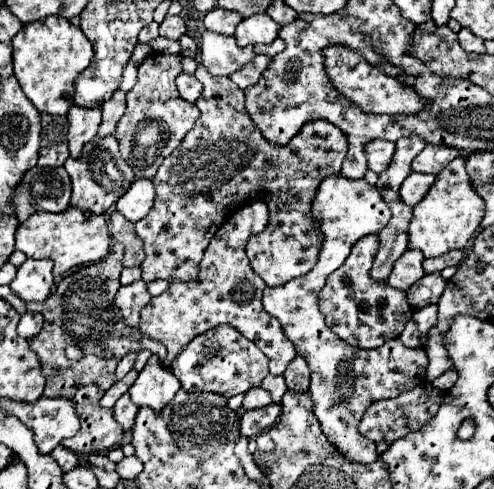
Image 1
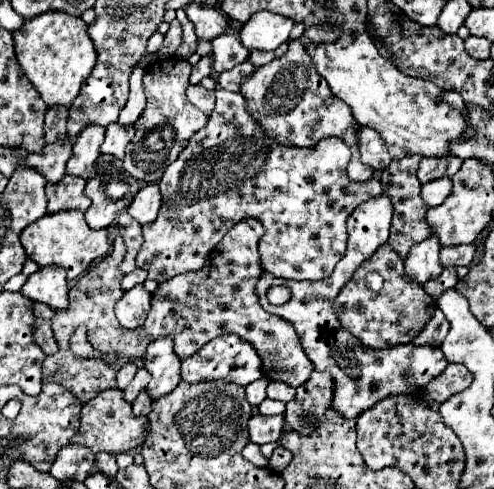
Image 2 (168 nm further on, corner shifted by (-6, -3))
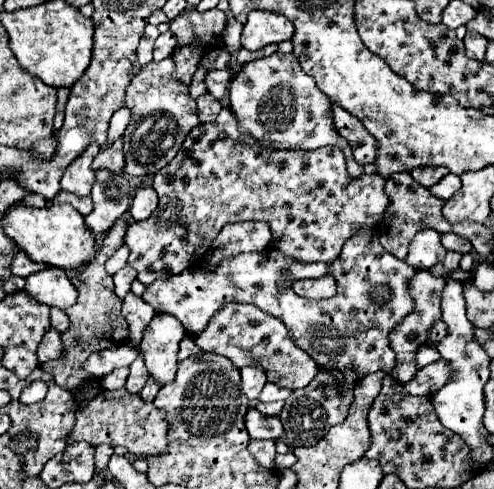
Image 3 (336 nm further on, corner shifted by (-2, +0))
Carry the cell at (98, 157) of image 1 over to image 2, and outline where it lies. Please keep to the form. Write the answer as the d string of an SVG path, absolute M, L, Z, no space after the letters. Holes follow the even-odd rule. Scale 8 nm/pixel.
M100 155L98 163L94 163L94 169L96 175L94 179L86 181L86 189L84 189L86 197L92 201L92 205L86 211L86 223L92 229L102 229L102 227L110 227L116 221L116 217L130 205L136 191L140 189L140 183L132 175L126 175L122 167L122 159L114 159L112 155Z

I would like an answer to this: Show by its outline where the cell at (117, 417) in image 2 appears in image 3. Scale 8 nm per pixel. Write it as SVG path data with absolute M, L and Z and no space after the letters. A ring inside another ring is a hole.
M102 390L98 396L82 410L76 412L76 424L68 436L68 444L72 442L88 442L90 446L110 444L110 446L124 446L130 454L138 458L166 454L168 448L168 420L166 412L156 408L154 404L146 404L140 400L140 394L130 394L122 390Z

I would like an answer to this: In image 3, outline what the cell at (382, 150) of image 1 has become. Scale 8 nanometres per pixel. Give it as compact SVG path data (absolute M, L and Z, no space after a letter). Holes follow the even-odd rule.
M332 104L332 120L334 120L336 132L342 138L346 138L348 144L352 146L354 160L362 166L372 164L376 158L376 142L374 142L374 136L366 132L362 122L338 104Z

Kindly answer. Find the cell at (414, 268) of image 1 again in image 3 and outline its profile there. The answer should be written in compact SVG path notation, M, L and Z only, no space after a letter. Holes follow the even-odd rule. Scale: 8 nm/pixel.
M428 228L424 232L418 232L410 242L410 252L406 256L406 262L416 268L428 270L434 264L438 264L444 256L446 256L446 248L442 248L440 234Z

